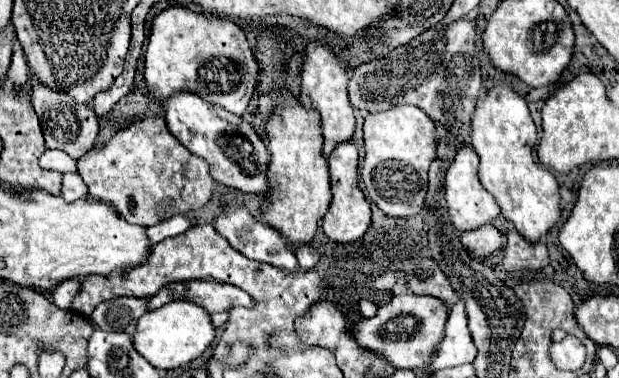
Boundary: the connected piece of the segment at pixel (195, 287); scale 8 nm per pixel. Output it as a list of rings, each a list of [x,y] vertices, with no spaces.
[[[190,279],[190,281],[176,281],[172,285],[162,287],[154,297],[148,299],[148,309],[154,311],[172,301],[192,301],[204,307],[208,313],[228,311],[230,307],[238,307],[238,305],[242,307],[254,305],[250,295],[246,295],[242,289],[234,285],[208,281],[208,279]]]

